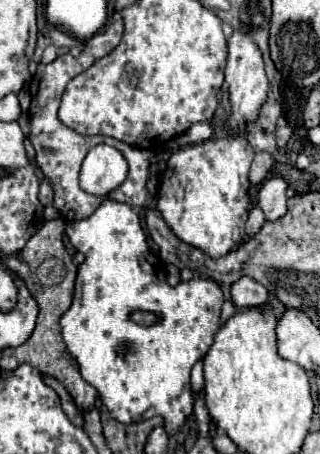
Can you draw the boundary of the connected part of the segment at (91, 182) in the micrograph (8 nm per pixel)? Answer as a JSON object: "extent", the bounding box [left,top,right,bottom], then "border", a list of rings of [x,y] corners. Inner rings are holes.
{"extent":[60,143,224,435],"border":[[[106,143],[90,149],[82,163],[80,187],[100,195],[102,203],[88,219],[66,225],[66,235],[84,253],[84,261],[78,265],[72,307],[60,317],[62,337],[82,377],[98,389],[102,403],[116,421],[130,425],[162,415],[166,431],[174,435],[192,415],[190,369],[208,353],[220,329],[224,297],[212,279],[194,277],[176,287],[166,283],[164,265],[150,251],[138,213],[108,197],[124,183],[126,175],[128,161]],[[134,311],[160,313],[162,321],[152,327],[138,325],[130,319]]]}

